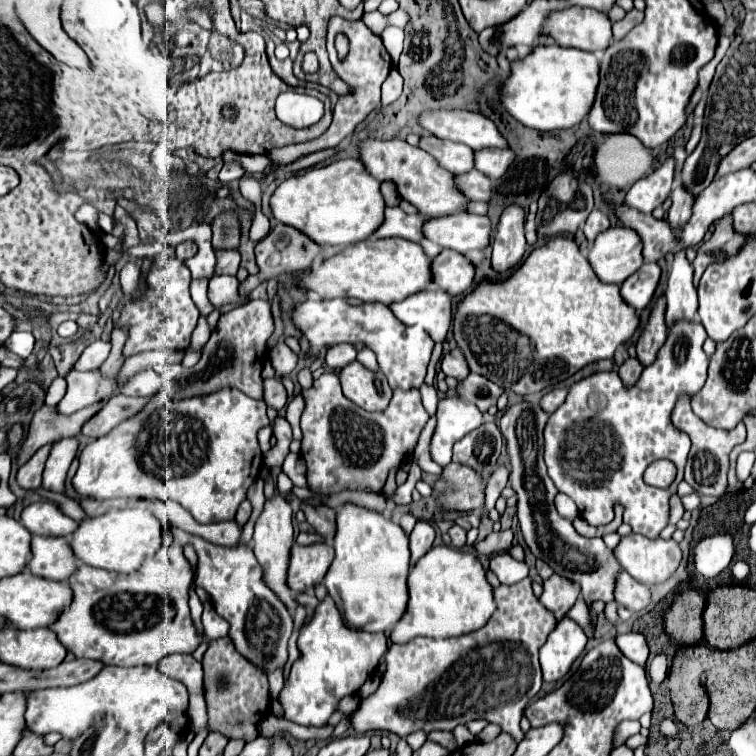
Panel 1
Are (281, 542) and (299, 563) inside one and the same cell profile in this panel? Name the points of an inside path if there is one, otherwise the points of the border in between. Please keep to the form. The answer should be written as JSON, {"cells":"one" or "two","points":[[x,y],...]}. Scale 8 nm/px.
{"cells":"two","points":[[295,542],[293,544],[293,547],[290,549],[289,571],[286,575],[286,583],[288,584],[288,587],[293,591],[293,594],[296,595]]}

